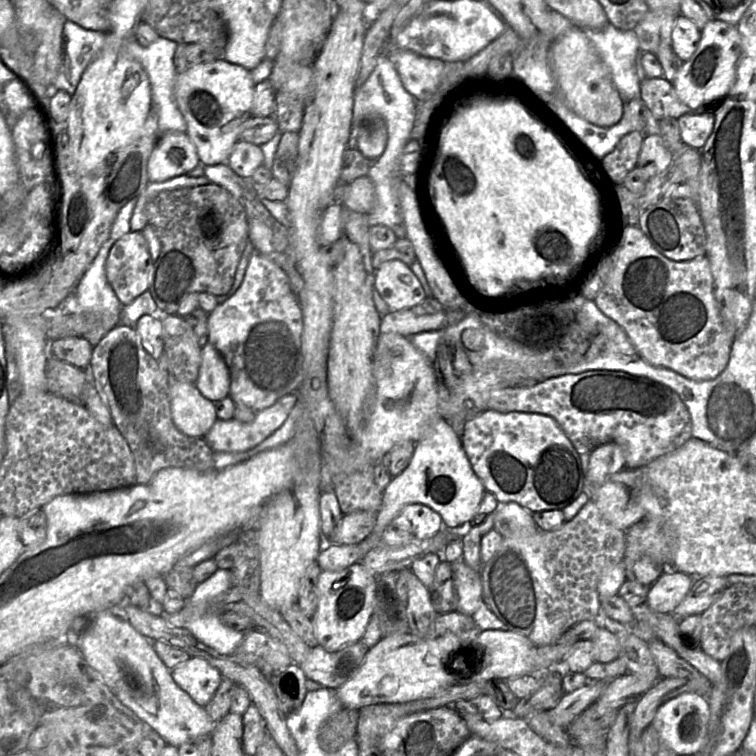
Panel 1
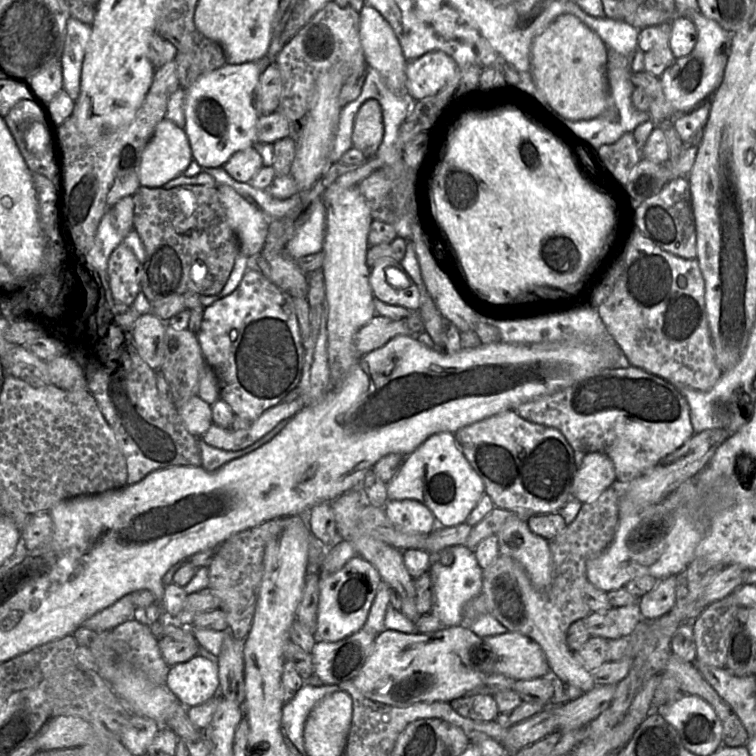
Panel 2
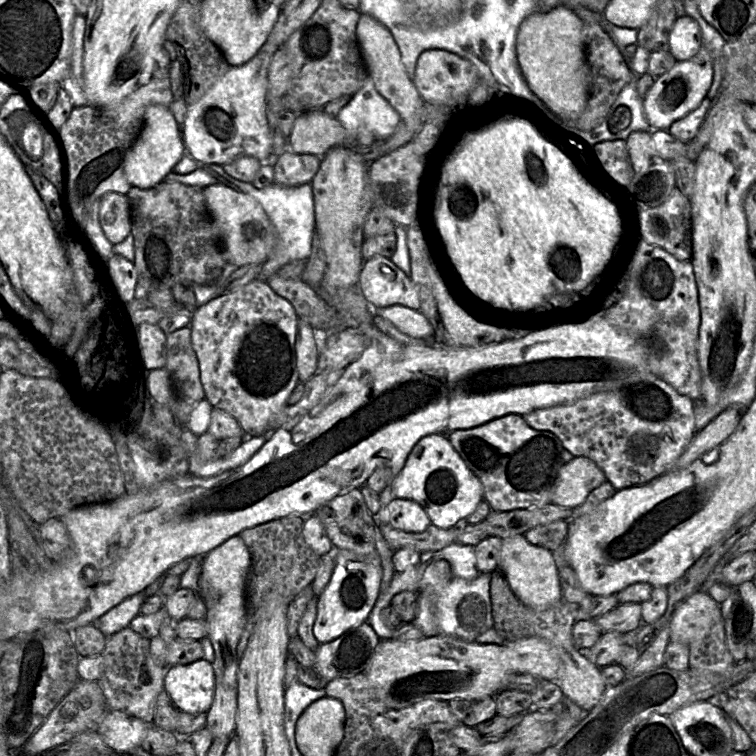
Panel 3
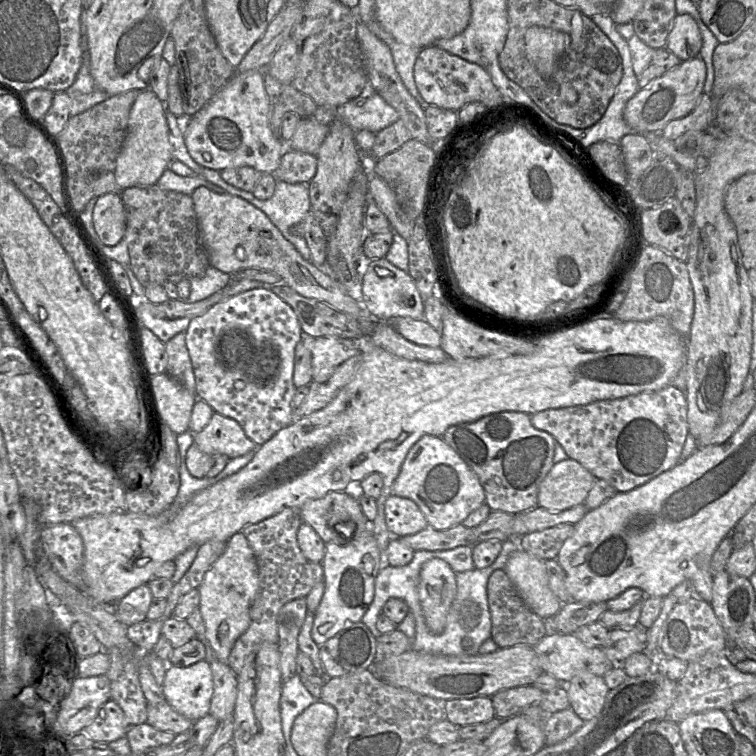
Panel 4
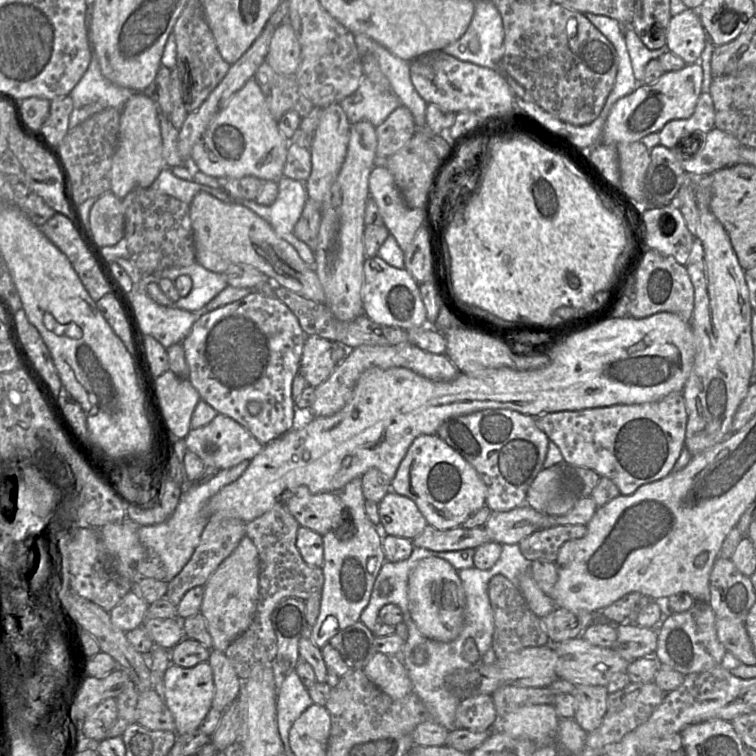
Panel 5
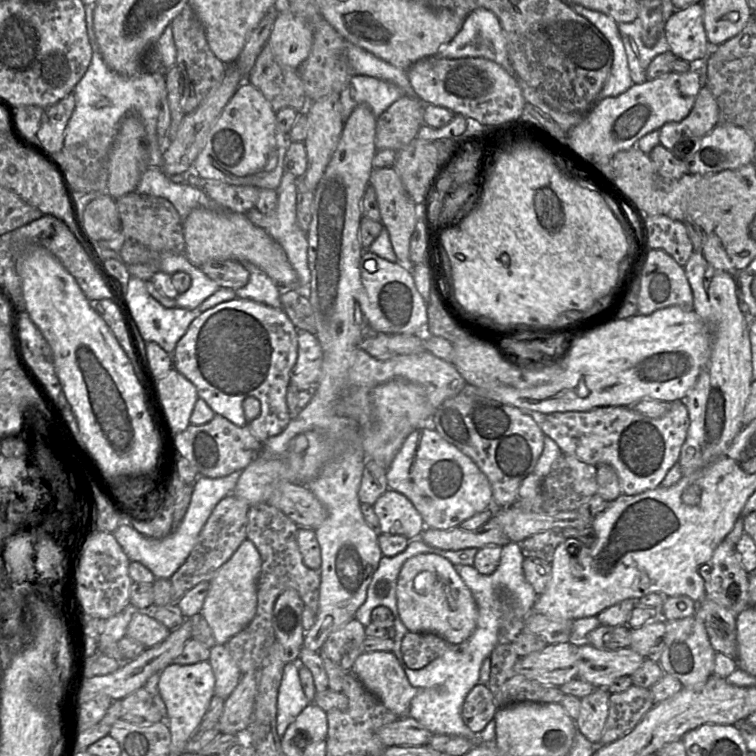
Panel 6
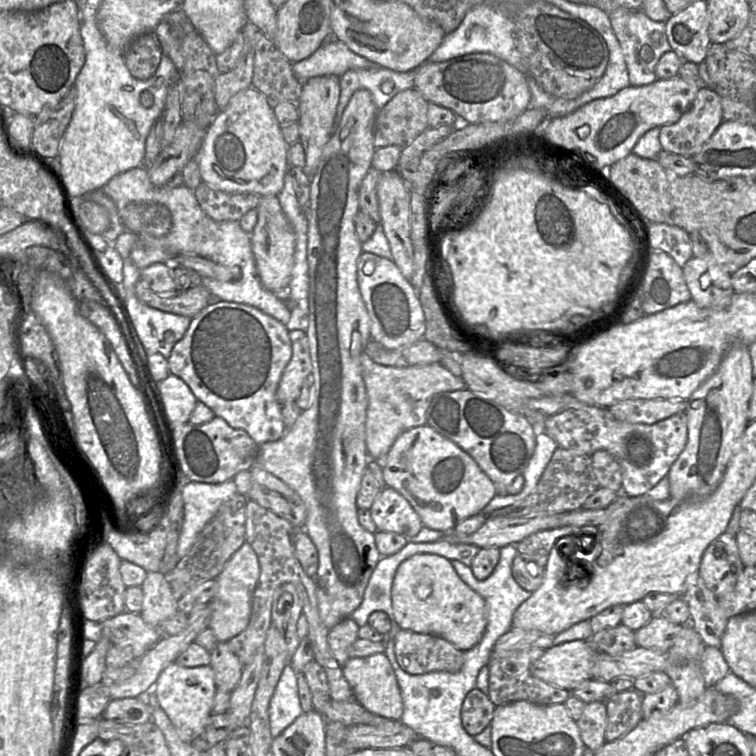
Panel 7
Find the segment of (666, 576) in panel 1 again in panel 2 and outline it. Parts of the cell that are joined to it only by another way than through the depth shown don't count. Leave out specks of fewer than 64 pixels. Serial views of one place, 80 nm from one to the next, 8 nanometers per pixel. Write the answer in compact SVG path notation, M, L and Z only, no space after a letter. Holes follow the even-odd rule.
M669 576L639 599L642 618L653 620L668 613L675 604L677 576Z

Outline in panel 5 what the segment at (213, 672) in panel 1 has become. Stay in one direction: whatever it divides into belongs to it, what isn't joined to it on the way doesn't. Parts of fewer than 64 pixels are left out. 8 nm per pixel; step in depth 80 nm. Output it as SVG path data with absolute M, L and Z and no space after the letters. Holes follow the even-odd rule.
M201 662L190 668L171 664L164 673L163 682L165 703L174 717L176 735L197 730L212 707L214 698L215 685L209 662Z

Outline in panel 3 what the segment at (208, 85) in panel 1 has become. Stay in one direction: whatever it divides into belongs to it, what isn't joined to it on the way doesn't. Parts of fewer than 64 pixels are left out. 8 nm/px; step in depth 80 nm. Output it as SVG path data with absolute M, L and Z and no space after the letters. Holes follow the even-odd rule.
M264 44L253 59L240 67L231 67L199 101L188 108L182 125L182 135L187 152L196 162L223 166L241 156L255 157L261 163L274 157L273 136L267 121L267 73L272 56L284 44Z

